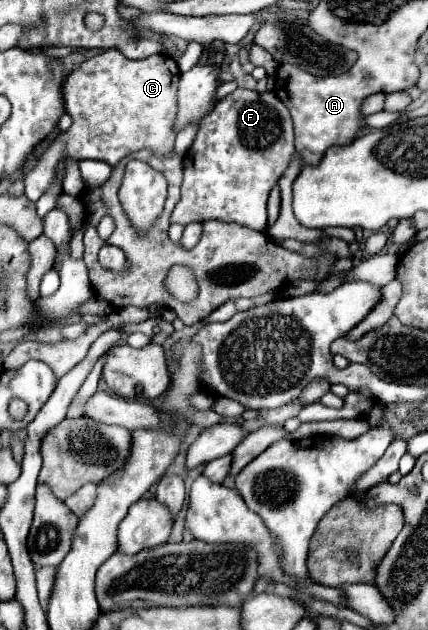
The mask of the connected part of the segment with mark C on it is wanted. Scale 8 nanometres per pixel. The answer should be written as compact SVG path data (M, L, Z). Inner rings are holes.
M107 49L83 61L69 73L63 85L65 109L73 117L73 125L61 133L39 157L37 165L25 173L27 199L37 201L47 191L61 157L73 157L75 161L95 159L111 167L141 149L151 149L161 159L167 157L175 145L173 115L177 109L179 73L175 61L171 73L167 55L127 59L119 49Z

